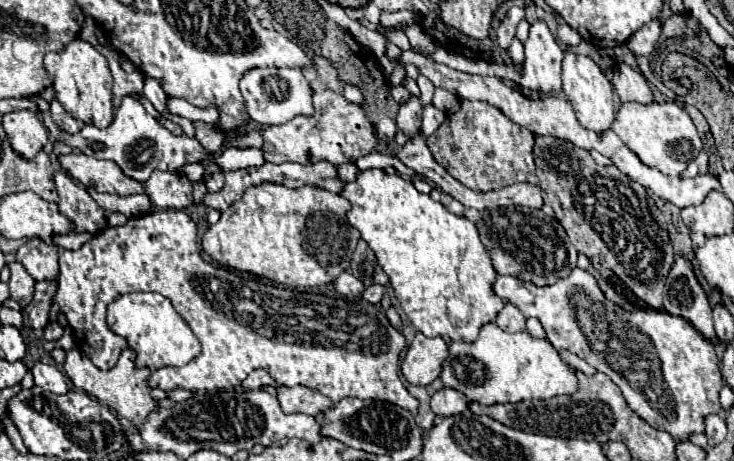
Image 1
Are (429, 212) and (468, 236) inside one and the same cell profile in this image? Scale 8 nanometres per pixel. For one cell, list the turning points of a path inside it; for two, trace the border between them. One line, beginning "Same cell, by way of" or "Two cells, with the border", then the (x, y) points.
Same cell, by way of (451, 218)

